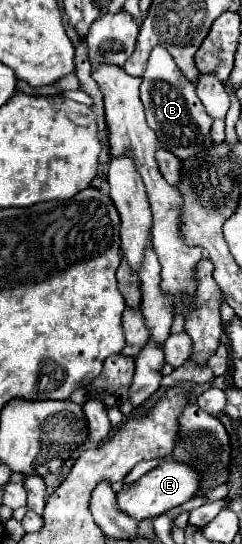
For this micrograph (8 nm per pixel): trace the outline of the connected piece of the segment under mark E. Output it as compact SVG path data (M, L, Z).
M165 458L157 468L141 476L137 482L123 486L121 492L117 494L117 504L123 512L133 516L135 520L145 520L161 516L171 508L185 504L195 494L197 494L197 474L193 474L189 466L181 466L181 462L169 462L169 458Z

